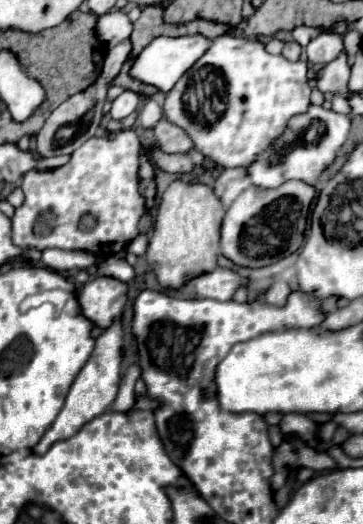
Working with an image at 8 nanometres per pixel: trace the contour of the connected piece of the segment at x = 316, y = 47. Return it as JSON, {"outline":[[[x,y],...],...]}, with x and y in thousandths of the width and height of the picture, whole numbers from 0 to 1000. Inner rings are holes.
{"outline":[[[882,65],[854,76],[843,88],[843,107],[854,122],[904,122],[948,95],[942,69],[931,65]]]}

